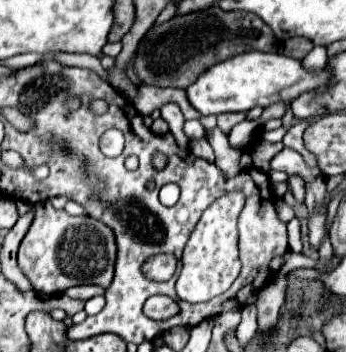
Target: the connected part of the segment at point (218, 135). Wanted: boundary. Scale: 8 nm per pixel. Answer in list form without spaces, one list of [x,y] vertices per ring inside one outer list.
[[[216,127],[210,133],[206,133],[206,139],[210,141],[210,145],[214,149],[214,155],[216,155],[216,161],[214,163],[220,167],[220,171],[224,171],[224,177],[226,179],[232,179],[238,171],[242,171],[242,167],[240,167],[240,155],[242,155],[242,151],[236,151],[228,143],[226,133],[222,133]]]

